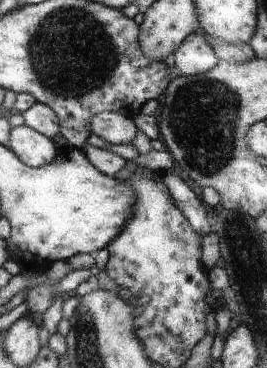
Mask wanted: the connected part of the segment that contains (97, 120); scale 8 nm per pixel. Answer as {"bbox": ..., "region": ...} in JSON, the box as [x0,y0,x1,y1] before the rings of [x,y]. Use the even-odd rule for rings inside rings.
{"bbox":[90,112,137,145],"region":[[[100,112],[94,115],[90,123],[91,133],[114,145],[132,143],[134,137],[137,137],[137,125],[124,114]]]}

